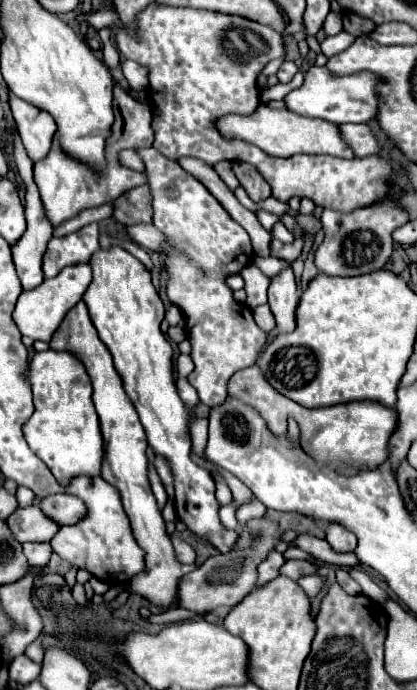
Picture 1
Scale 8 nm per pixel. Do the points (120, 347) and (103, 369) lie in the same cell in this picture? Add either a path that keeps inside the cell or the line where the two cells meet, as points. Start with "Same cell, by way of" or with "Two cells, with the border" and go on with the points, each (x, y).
Two cells, with the border (86, 305), (101, 341), (107, 346), (107, 349), (109, 349), (113, 356), (115, 369), (123, 380), (123, 389), (125, 389), (125, 393), (137, 413)

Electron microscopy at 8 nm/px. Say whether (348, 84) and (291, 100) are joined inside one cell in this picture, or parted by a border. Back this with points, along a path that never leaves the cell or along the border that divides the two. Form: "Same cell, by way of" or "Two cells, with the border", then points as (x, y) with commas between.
Same cell, by way of (319, 96)

